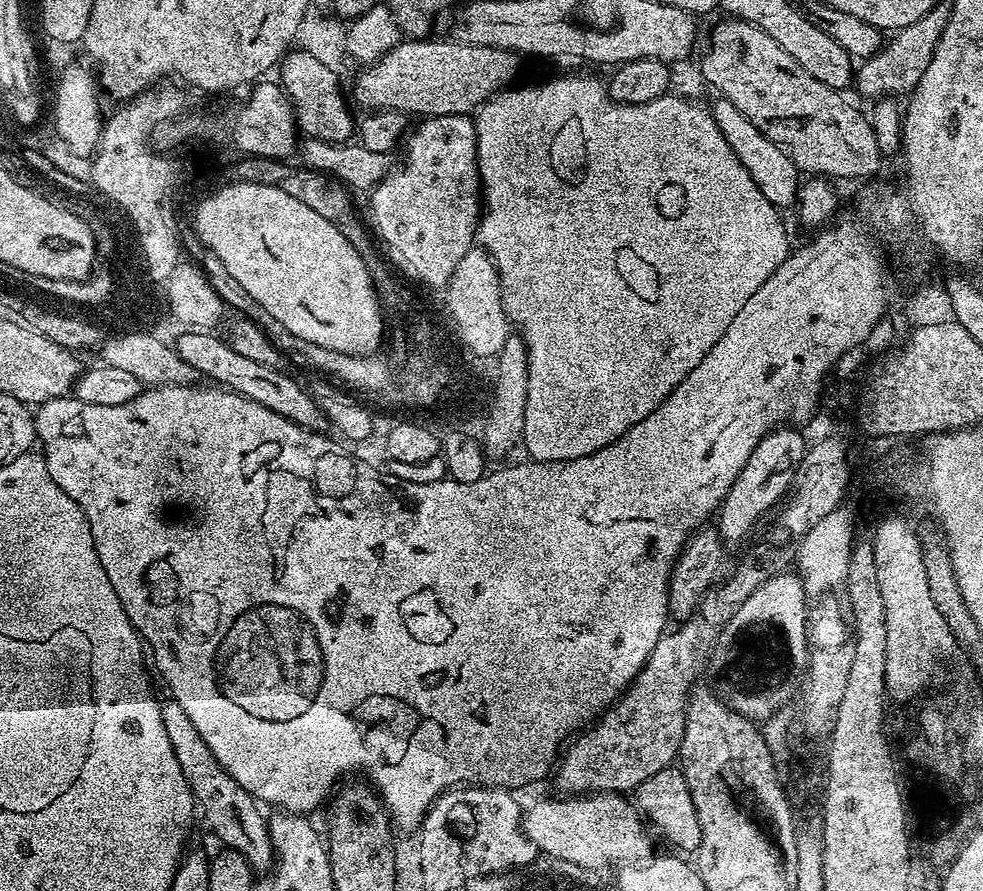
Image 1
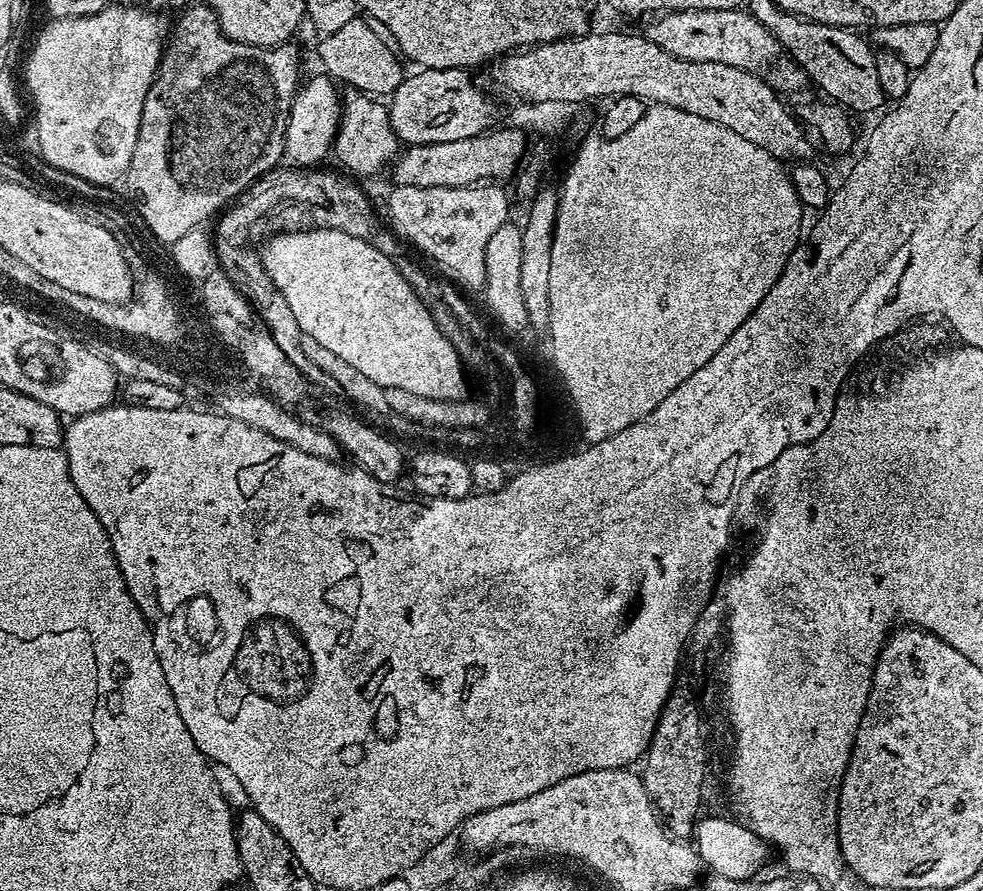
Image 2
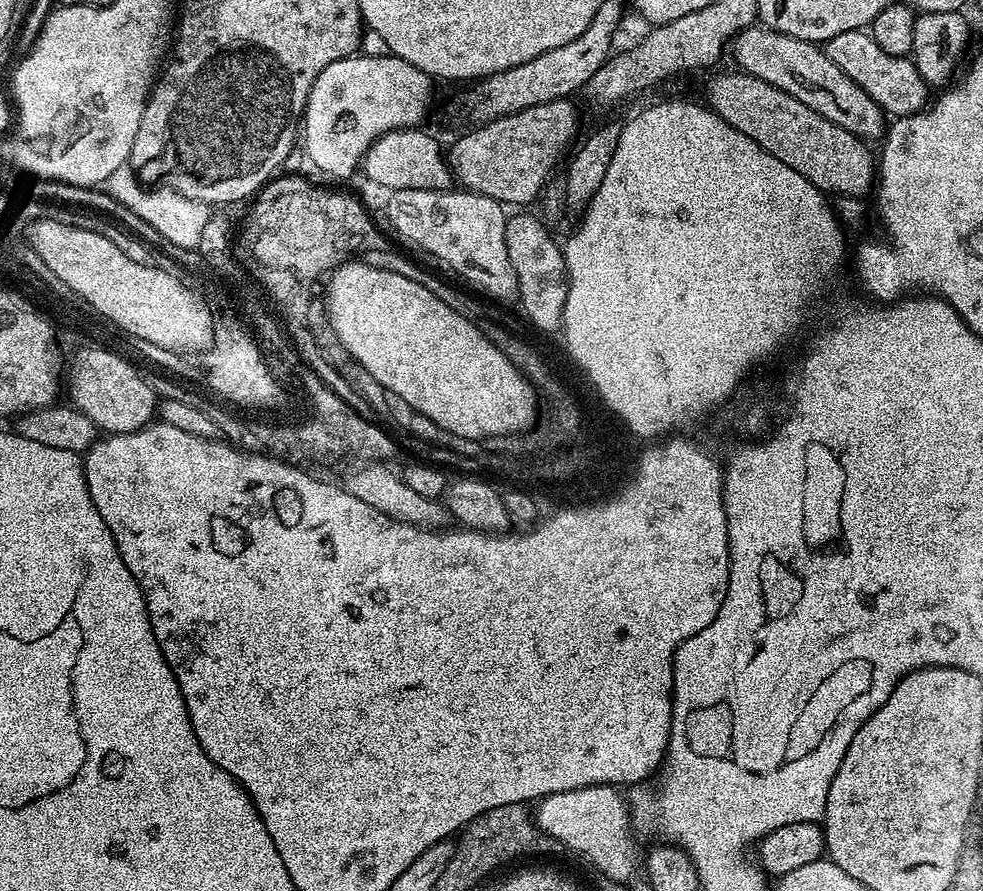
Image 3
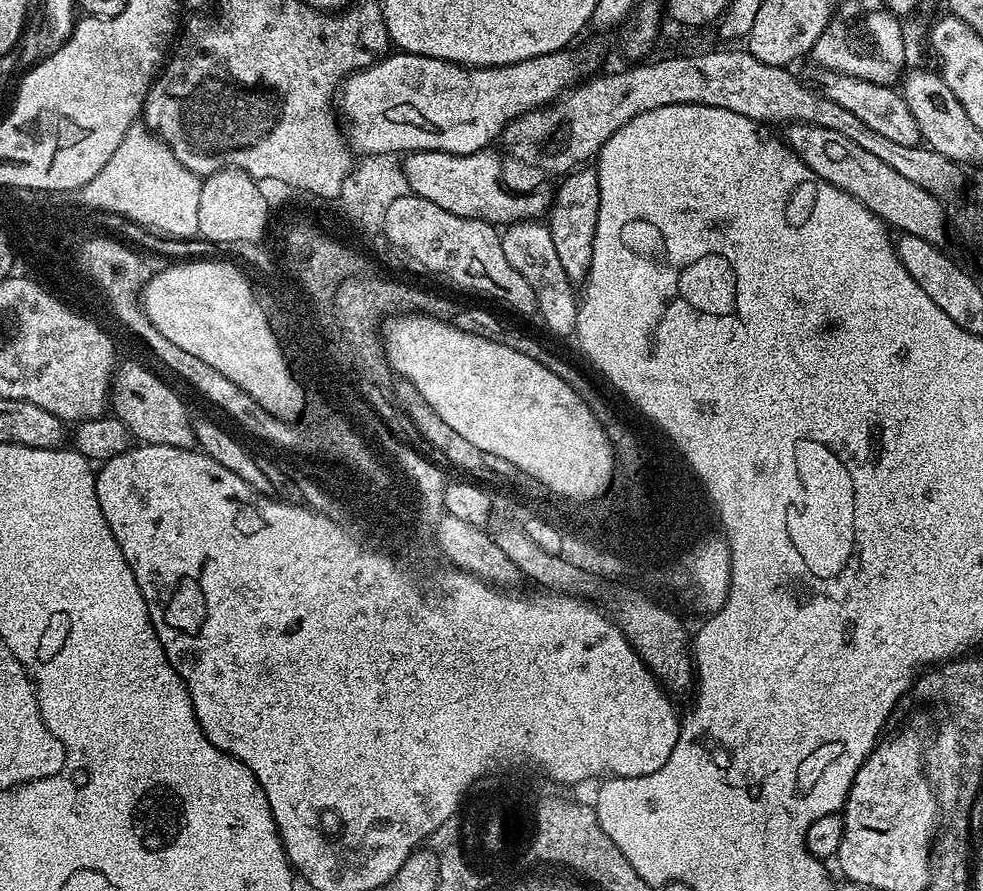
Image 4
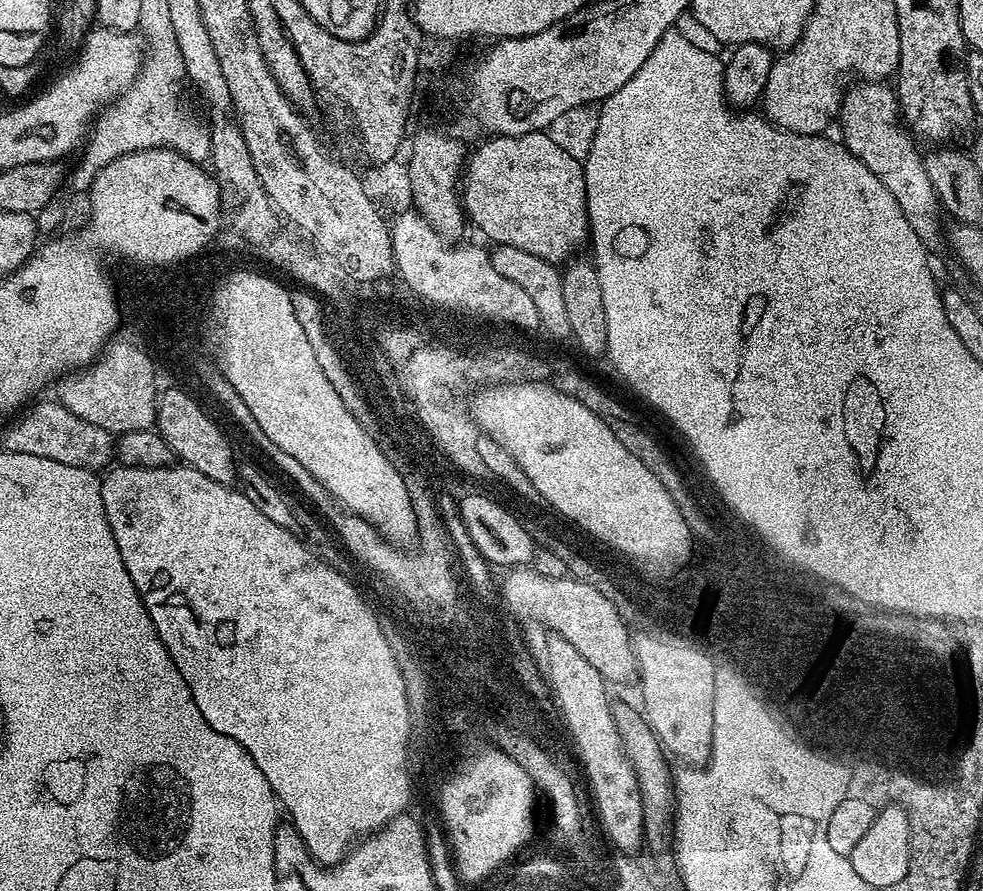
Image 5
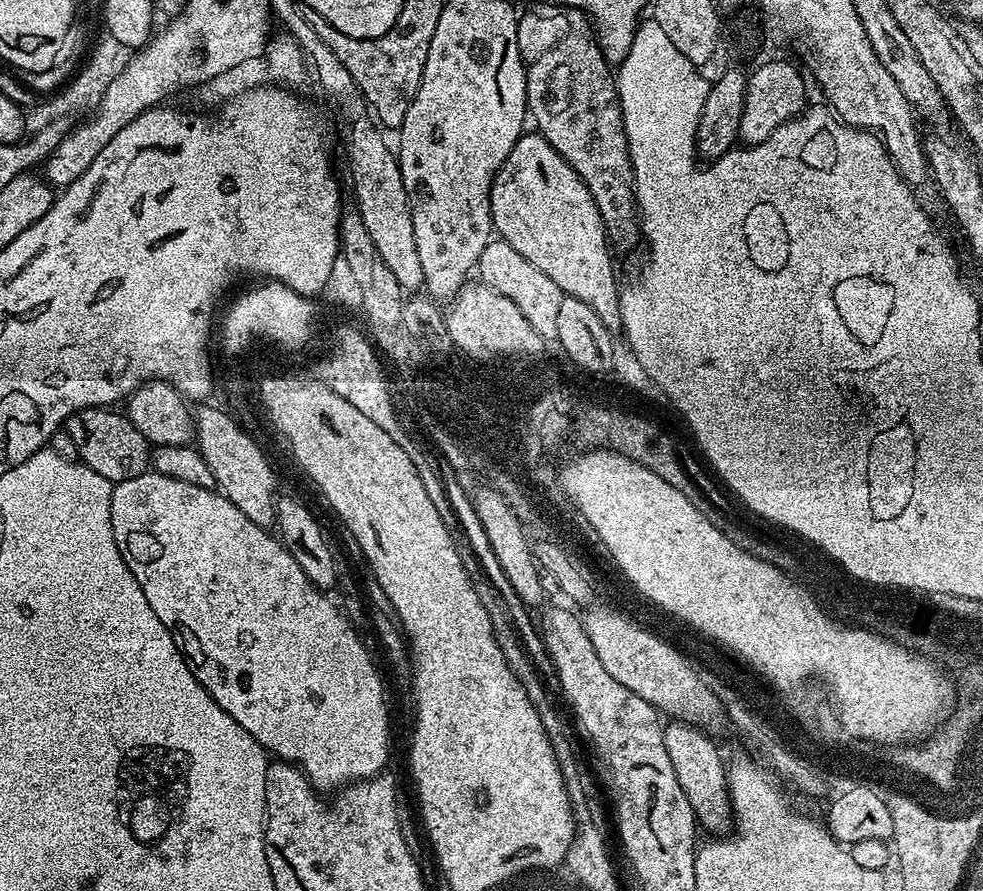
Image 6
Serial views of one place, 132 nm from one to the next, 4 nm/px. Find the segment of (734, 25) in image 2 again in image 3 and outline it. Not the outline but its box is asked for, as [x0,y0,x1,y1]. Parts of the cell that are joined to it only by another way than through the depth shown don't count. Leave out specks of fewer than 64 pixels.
[730,26,886,142]

